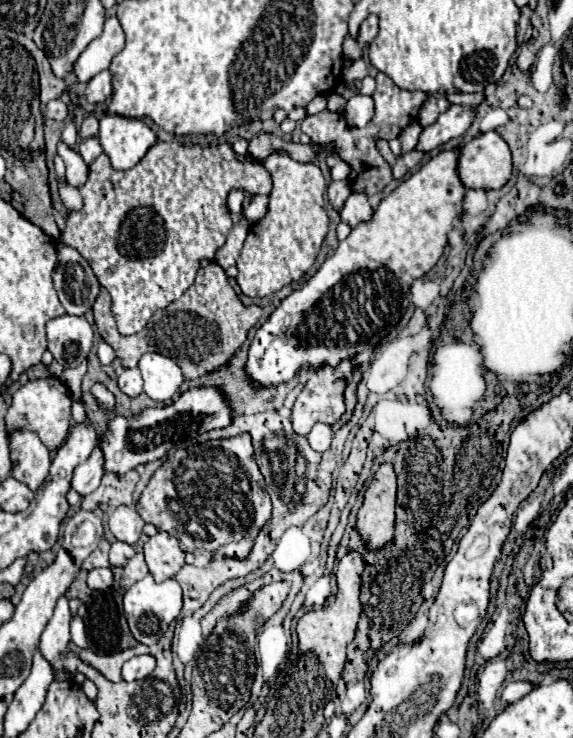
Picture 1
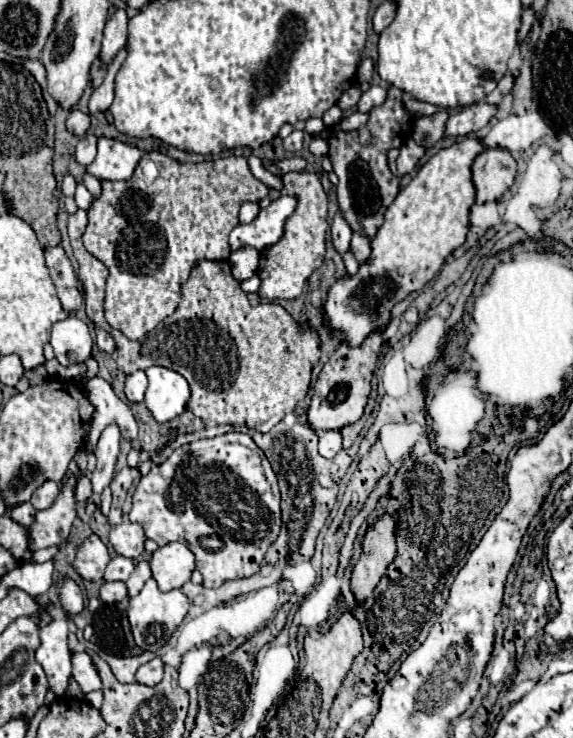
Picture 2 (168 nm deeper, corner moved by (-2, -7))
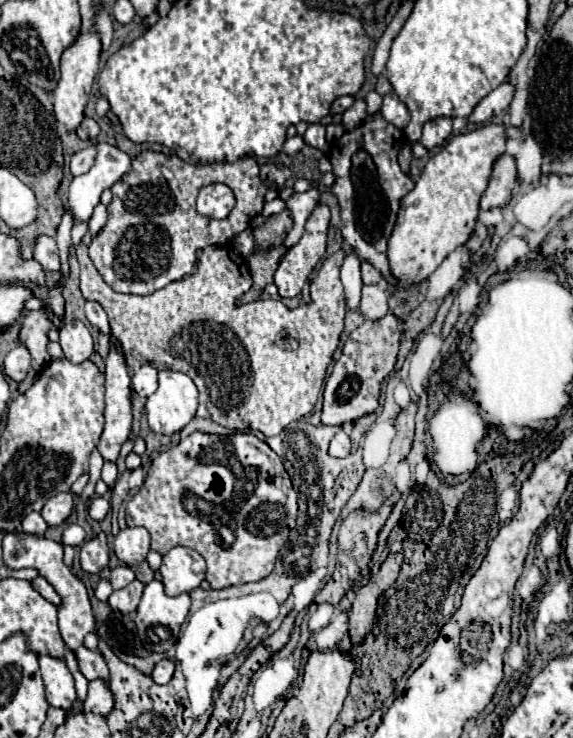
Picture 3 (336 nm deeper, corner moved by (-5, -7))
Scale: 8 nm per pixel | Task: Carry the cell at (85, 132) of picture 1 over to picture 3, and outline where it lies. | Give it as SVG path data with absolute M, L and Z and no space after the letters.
M89 145L89 147L81 149L81 151L77 151L77 153L71 157L71 173L73 173L73 175L81 175L81 173L89 171L91 165L93 165L93 161L95 161L95 155L97 155L95 145Z

